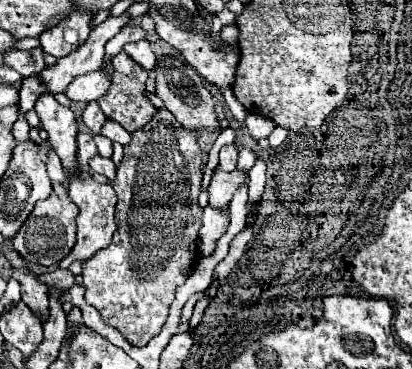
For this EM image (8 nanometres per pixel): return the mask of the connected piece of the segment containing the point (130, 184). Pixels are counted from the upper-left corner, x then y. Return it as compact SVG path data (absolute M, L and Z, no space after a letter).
M160 109L150 123L132 133L132 143L124 149L124 159L116 171L112 187L116 191L116 233L112 243L82 263L82 277L86 285L86 303L96 307L104 323L118 329L134 347L144 347L160 333L166 323L170 303L176 287L186 277L182 275L196 259L196 237L202 227L202 209L198 207L198 193L202 183L202 157L198 149L198 133L186 133L174 121L168 109Z

